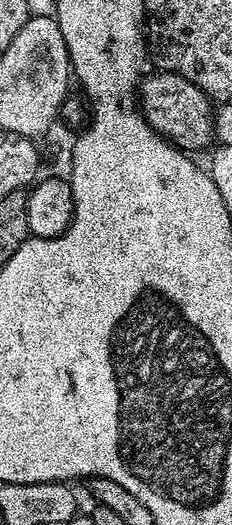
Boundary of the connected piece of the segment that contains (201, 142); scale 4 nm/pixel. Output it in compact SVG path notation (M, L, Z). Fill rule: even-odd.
M156 72L156 77L151 77L141 85L141 112L148 125L164 139L170 139L178 148L184 151L203 149L213 141L213 101L206 93L202 93L196 85L189 83L176 73Z

